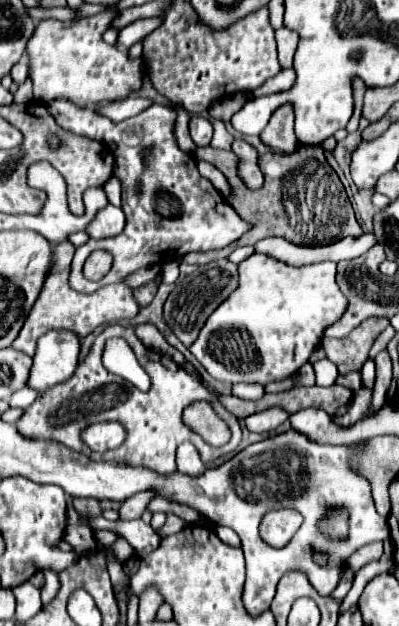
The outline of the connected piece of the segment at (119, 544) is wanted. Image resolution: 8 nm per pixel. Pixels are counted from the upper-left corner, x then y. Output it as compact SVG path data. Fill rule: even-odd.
M120 537L120 539L112 545L112 549L114 549L114 553L116 553L118 559L130 559L130 557L134 555L134 549L130 547L130 543L128 543L124 537Z

